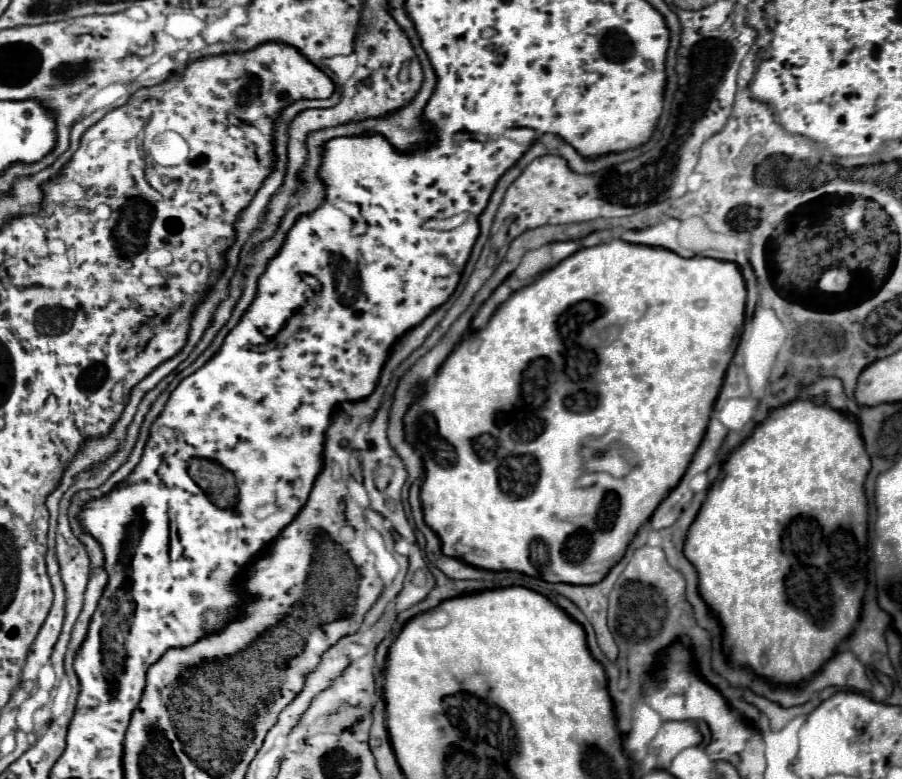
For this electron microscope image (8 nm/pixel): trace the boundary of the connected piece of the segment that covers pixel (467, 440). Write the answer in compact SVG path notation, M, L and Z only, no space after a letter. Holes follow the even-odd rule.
M613 240L613 242L609 242L609 244L599 244L599 246L593 246L593 248L583 248L583 250L579 250L579 252L575 252L575 254L571 254L571 256L569 256L569 258L567 258L567 260L563 260L563 262L559 262L559 264L557 264L557 266L555 266L555 268L553 268L553 270L547 270L547 272L545 272L545 274L543 274L543 276L539 276L539 278L537 278L537 280L535 280L535 282L533 282L533 284L529 284L529 286L525 286L525 288L521 288L521 290L517 290L517 292L513 292L513 294L511 294L511 298L509 298L509 300L507 300L507 302L505 302L505 304L501 304L501 306L499 306L499 308L497 308L497 312L495 312L495 314L493 314L493 316L491 316L491 320L489 320L489 322L487 322L487 326L483 326L483 328L481 328L481 330L479 330L479 332L471 332L471 338L467 338L467 340L463 340L463 342L461 342L461 344L459 344L459 346L457 346L457 348L455 348L455 350L453 350L453 352L451 352L451 354L449 354L449 356L447 356L447 360L445 360L445 362L443 362L443 366L441 366L441 368L439 368L439 372L437 372L437 376L435 376L435 382L433 382L433 386L431 386L431 388L425 388L425 390L423 390L423 394L421 394L421 398L419 398L419 400L417 400L417 402L415 402L415 404L411 404L411 406L409 406L409 410L407 410L407 414L405 414L405 434L407 434L407 440L409 440L409 442L411 442L411 444L415 444L415 448L417 448L417 450L419 450L419 452L421 452L421 456L423 456L423 464L425 464L425 480L423 480L423 486L421 486L421 504L423 504L423 514L425 514L425 522L427 522L427 526L429 526L429 528L431 528L431 530L433 530L433 532L435 532L435 534L437 534L437 536L439 536L439 540L441 540L441 552L443 552L443 554L447 554L447 556L453 556L453 558L459 558L459 560L463 560L463 562L467 562L467 564L471 564L471 566L475 566L475 568L483 568L483 570L495 570L495 572L501 572L501 570L513 570L513 572L521 572L521 574L527 574L527 576L533 576L533 578L541 578L541 580L545 580L545 582L563 582L563 584L573 584L573 586L589 586L589 584L597 584L597 582L601 582L601 580L603 580L603 578L605 578L605 576L607 576L607 572L609 572L609 570L611 570L611 568L613 568L613 566L615 566L615 564L617 564L617 562L619 562L619 560L621 560L621 558L623 558L623 554L625 554L625 550L627 550L627 546L629 546L629 542L631 542L631 540L633 540L633 536L635 536L635 534L637 534L637 530L639 530L639 528L641 528L641 524L645 524L645 522L647 522L647 520L649 520L649 516L651 516L651 514L653 514L653 510L655 510L655 508L657 508L657 506L659 506L659 504L661 504L661 500L663 500L663 498L665 498L665 496L667 496L667 494L669 494L669 492L671 492L671 490L673 490L673 488L675 488L675 486L677 486L677 484L679 484L679 480L681 480L681 478L683 478L683 474L685 474L685 470L687 470L687 466L689 466L689 462L691 462L691 458L693 458L693 454L695 454L695 450L697 450L697 448L699 448L699 444L701 444L701 440L703 440L703 434L705 434L705 430L707 430L707 422L709 422L709 414L711 414L711 410L713 410L713 404L715 404L715 400L717 400L717 394L719 394L719 390L721 390L721 384L723 384L723 376L725 376L725 370L727 370L727 366L729 366L729 362L731 362L731 358L733 358L733 352L735 352L735 344L737 344L737 336L739 336L739 330L741 330L741 326L743 326L743 312L745 312L745 296L747 296L747 292L745 292L745 282L743 282L743 276L741 276L741 272L739 272L739 268L737 268L737 264L731 264L731 262L721 262L721 260L713 260L713 258L701 258L701 256L695 256L695 258L681 258L681 256L675 256L675 252L669 252L669 250L663 250L663 248L647 248L647 246L643 246L643 248L639 248L639 246L637 246L637 244L627 244L627 242L623 242L623 240ZM589 444L609 444L609 446L603 446L603 448L591 448L591 446L589 446ZM577 450L579 450L579 458L581 458L581 470L583 470L583 472L585 472L585 474L595 474L595 472L605 472L605 474L609 474L609 476L581 476L581 472L579 472L579 458L577 458Z

